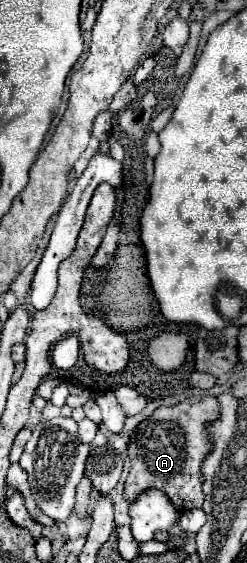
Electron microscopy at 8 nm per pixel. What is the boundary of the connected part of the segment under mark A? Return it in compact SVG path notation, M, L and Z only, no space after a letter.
M190 396L176 406L158 408L138 426L130 440L128 456L132 460L132 470L124 484L124 498L132 500L142 490L156 488L162 490L178 510L202 508L202 462L212 450L208 424L218 418L220 404L216 396Z

